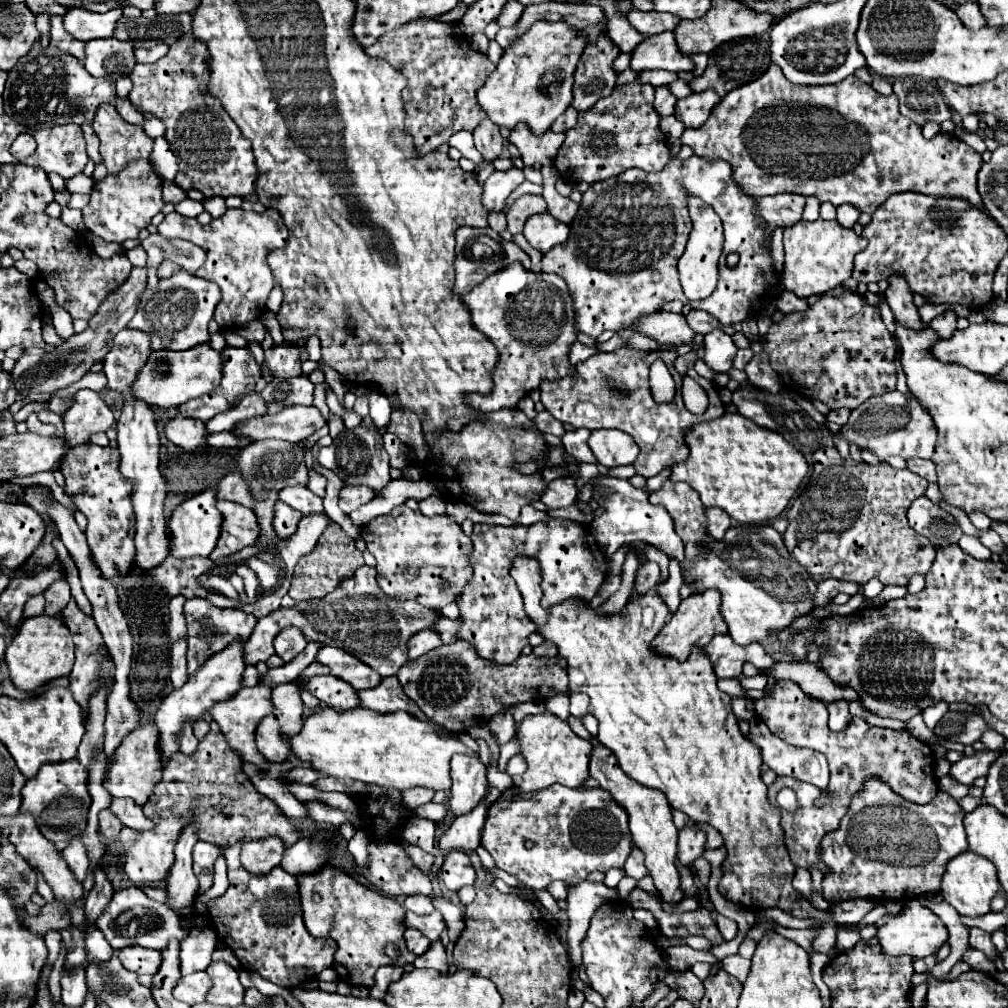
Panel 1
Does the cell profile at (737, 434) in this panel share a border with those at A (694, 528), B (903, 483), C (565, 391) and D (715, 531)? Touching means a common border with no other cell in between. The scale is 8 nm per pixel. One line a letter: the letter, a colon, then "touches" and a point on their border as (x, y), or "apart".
A: touches (692, 488)
B: touches (795, 496)
C: touches (686, 441)
D: touches (721, 508)

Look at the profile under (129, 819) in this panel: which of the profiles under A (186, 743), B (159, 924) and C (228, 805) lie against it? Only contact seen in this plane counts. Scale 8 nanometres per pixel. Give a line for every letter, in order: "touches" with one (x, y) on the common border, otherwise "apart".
A: apart
B: apart
C: touches (148, 818)

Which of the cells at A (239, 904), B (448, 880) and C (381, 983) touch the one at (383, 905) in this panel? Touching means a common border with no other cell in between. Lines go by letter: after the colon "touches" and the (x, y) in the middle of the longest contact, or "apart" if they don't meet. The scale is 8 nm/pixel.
A: touches (306, 925)
B: apart
C: touches (383, 966)

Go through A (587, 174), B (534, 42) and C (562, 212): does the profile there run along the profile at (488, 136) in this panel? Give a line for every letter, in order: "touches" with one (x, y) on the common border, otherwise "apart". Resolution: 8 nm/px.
A: apart
B: touches (493, 122)
C: apart

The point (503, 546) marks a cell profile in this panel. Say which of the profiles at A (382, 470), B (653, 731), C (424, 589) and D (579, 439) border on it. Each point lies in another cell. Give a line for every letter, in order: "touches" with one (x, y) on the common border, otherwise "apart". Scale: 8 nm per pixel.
A: apart
B: touches (541, 590)
C: touches (470, 568)
D: apart

